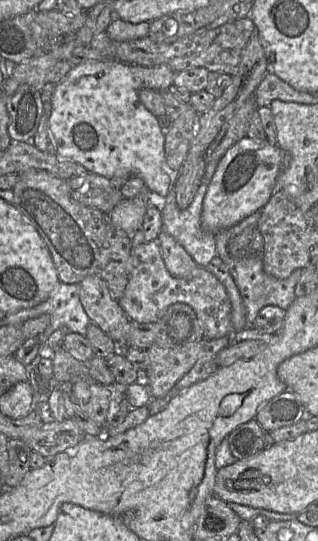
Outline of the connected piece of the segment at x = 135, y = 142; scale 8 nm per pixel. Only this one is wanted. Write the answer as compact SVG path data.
M113 58L102 61L89 60L74 65L56 85L52 94L49 128L54 136L56 155L78 162L90 172L108 178L126 174L139 177L151 191L166 197L171 178L178 177L179 172L168 166L164 148L165 137L161 132L157 116L142 104L138 92L142 88L167 90L173 84L174 76L175 71L165 64L142 66Z

